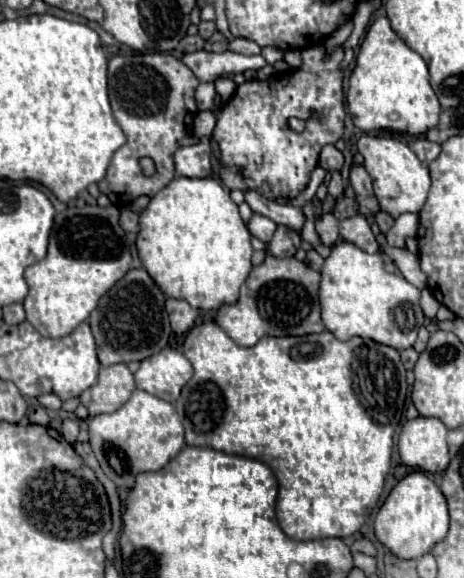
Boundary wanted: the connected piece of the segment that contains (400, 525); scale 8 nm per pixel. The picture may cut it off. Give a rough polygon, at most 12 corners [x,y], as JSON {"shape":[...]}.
{"shape":[[423,471],[402,478],[374,520],[394,556],[428,554],[448,506]]}

